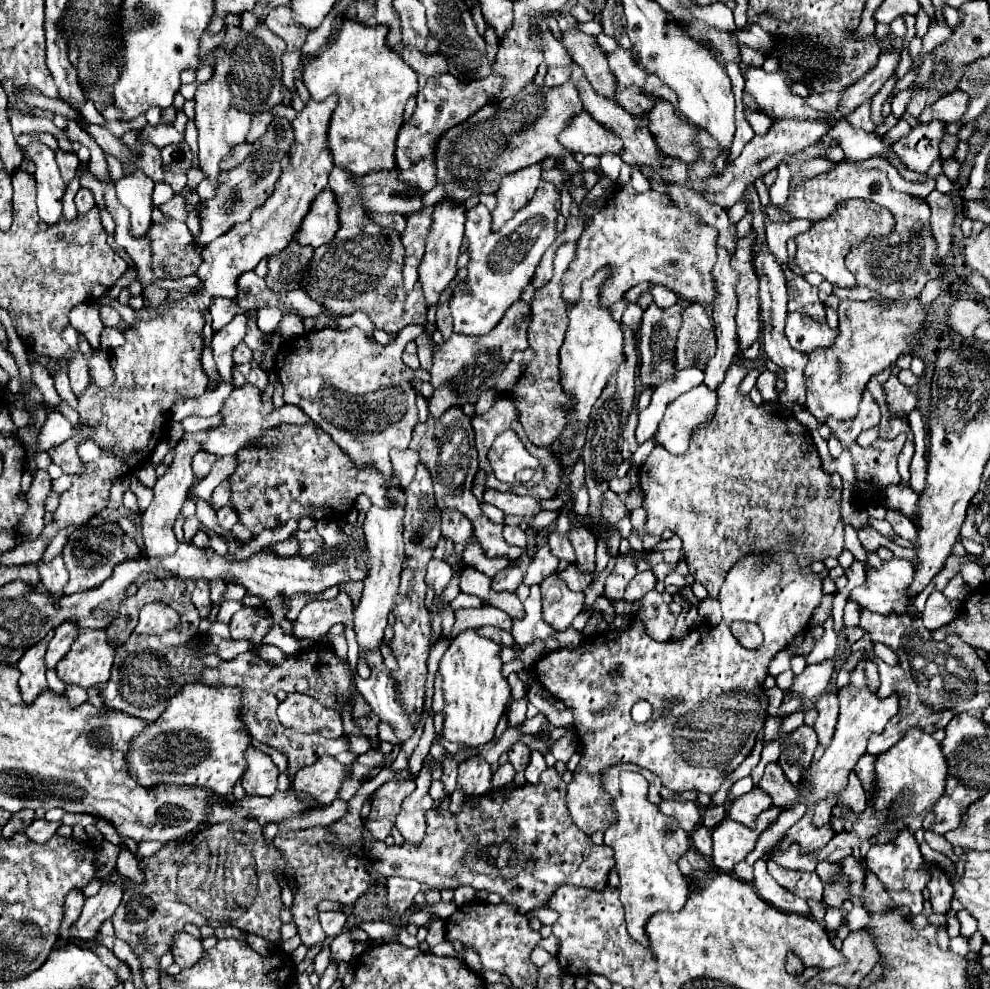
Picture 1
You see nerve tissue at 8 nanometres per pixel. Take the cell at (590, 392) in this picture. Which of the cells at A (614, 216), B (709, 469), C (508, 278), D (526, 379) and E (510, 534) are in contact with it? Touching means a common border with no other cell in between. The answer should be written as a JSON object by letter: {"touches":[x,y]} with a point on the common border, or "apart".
{"A":{"touches":[601,286]},"B":"apart","C":"apart","D":{"touches":[559,368]},"E":"apart"}

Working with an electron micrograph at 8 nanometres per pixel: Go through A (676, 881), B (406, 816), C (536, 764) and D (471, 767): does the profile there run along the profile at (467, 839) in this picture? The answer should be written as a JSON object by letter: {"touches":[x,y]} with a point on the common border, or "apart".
{"A":{"touches":[613,853]},"B":{"touches":[426,827]},"C":{"touches":[539,777]},"D":{"touches":[479,796]}}

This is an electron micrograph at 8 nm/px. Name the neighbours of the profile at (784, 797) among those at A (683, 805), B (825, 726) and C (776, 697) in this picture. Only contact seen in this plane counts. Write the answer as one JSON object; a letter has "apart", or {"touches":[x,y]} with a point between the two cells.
{"A":"apart","B":"apart","C":"apart"}

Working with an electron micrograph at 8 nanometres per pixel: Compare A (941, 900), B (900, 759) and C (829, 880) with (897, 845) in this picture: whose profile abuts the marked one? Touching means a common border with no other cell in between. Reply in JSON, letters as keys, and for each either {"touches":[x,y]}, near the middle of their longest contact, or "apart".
{"A":{"touches":[930,876]},"B":{"touches":[905,826]},"C":"apart"}

